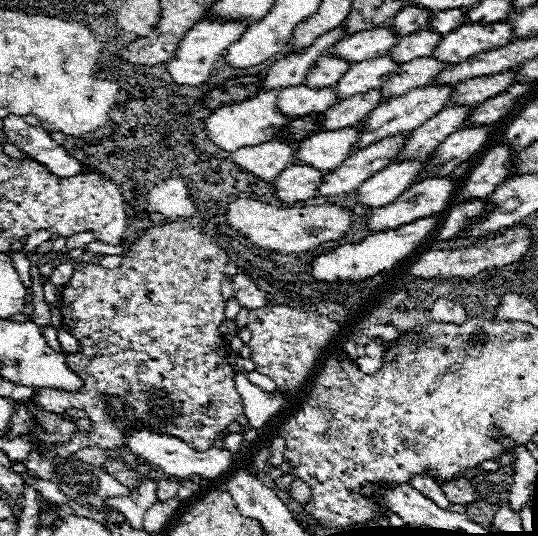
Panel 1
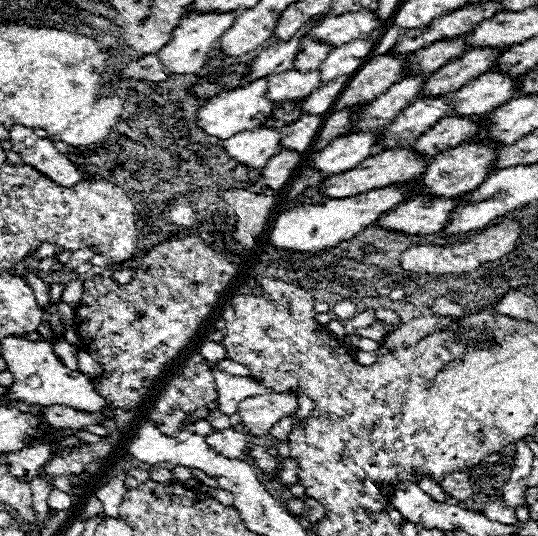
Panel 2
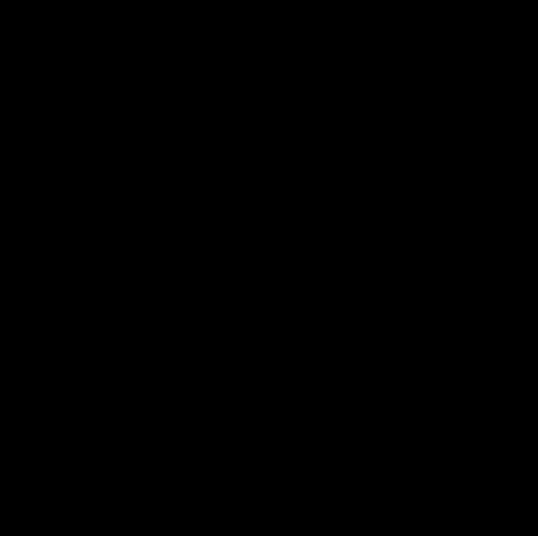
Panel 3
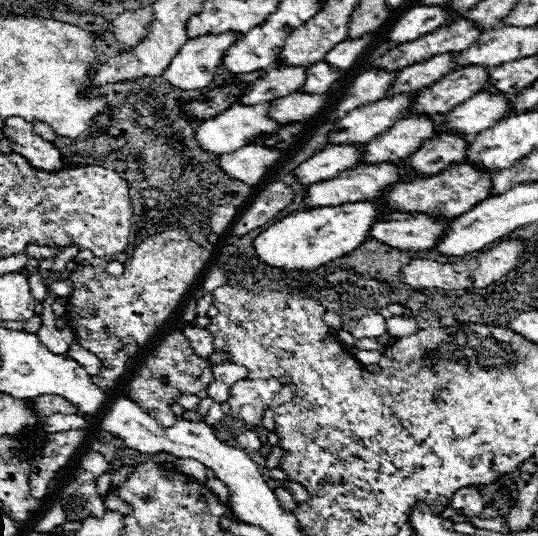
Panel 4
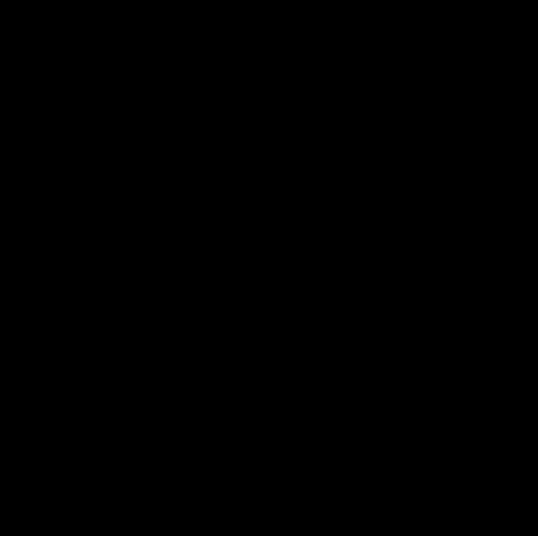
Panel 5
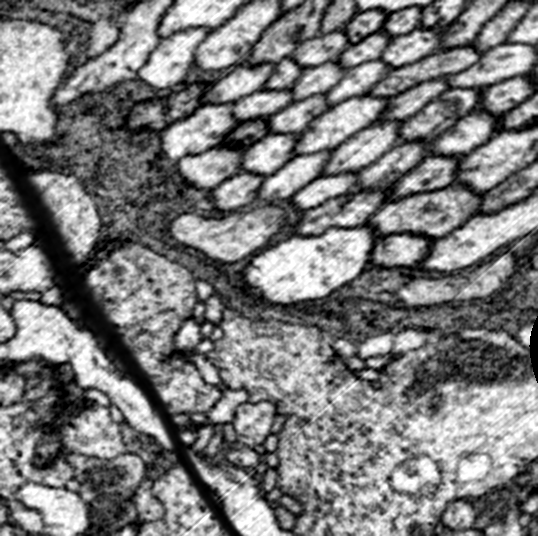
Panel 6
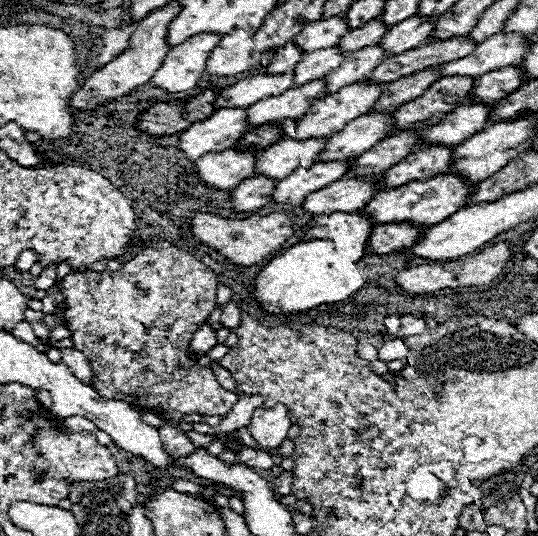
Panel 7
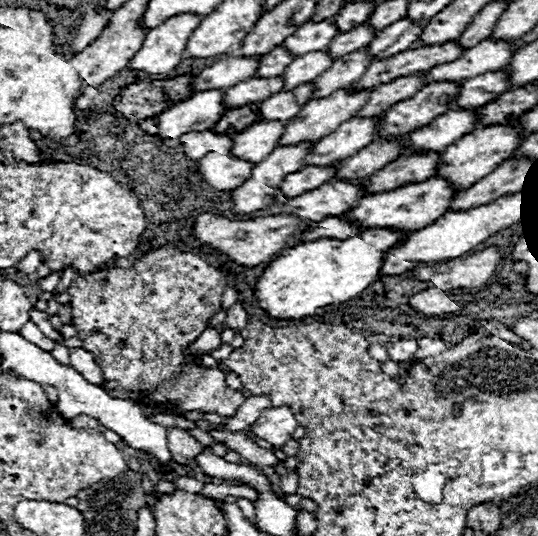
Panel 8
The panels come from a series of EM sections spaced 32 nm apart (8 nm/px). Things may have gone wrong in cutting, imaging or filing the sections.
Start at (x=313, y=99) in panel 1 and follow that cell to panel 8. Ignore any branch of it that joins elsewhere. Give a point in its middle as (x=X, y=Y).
(x=253, y=91)

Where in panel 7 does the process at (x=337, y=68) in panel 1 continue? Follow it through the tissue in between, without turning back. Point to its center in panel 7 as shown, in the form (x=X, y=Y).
(x=286, y=59)

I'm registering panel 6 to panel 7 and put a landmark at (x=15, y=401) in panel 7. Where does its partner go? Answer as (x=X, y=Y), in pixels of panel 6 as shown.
(x=35, y=373)

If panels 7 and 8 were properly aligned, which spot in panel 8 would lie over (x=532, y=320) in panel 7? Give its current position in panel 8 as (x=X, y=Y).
(x=525, y=322)

